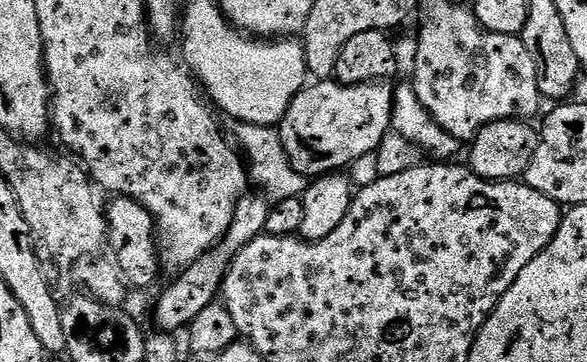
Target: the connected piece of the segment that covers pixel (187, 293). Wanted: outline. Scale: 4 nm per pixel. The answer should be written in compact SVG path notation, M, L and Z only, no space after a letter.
M257 194L242 195L241 200L235 205L233 220L225 236L221 238L221 242L215 244L204 257L197 259L190 267L186 267L176 278L178 280L158 297L153 319L162 332L177 333L180 327L181 330L188 328L189 323L195 321L195 317L199 317L199 313L203 313L203 309L207 309L207 305L211 305L222 294L225 278L236 255L252 239L258 239L265 234L267 215L271 213L273 203L264 194Z

